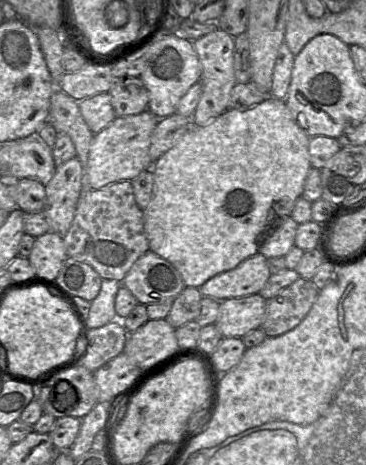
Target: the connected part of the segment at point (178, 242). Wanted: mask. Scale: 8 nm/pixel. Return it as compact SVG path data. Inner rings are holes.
M268 97L248 109L227 109L204 126L191 126L178 142L152 163L153 191L149 204L143 210L143 226L149 250L167 260L181 275L185 287L200 288L205 282L222 272L231 270L259 252L260 234L264 234L273 217L290 216L296 200L302 196L305 179L311 168L310 136L295 121L284 99Z

